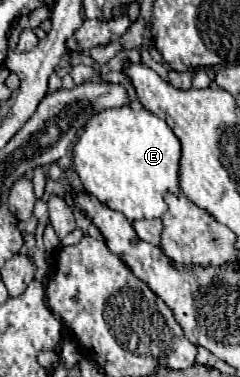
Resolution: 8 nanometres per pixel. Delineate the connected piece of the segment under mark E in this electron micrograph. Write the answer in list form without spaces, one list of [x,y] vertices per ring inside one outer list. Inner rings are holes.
[[[114,107],[92,115],[72,151],[74,171],[78,173],[84,189],[106,207],[124,213],[128,221],[162,217],[162,213],[166,211],[166,203],[162,195],[166,191],[180,193],[178,159],[180,159],[180,141],[166,125],[166,121],[162,121],[158,115],[146,109],[136,111],[132,107]]]

